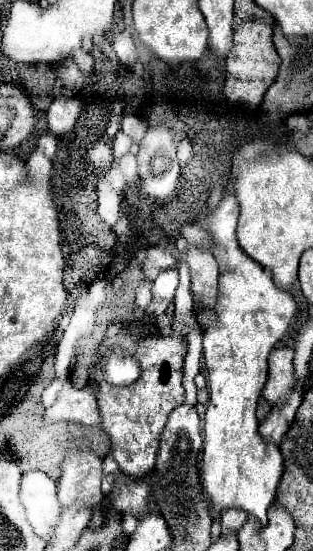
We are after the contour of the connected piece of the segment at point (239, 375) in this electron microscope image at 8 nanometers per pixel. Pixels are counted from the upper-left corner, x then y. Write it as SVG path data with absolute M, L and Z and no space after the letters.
M217 207L201 219L203 229L211 237L209 251L219 263L219 291L217 291L217 303L215 303L217 319L203 333L203 357L209 371L209 407L205 413L205 447L203 447L201 479L203 479L205 493L209 497L209 503L213 507L213 513L237 507L257 517L259 523L265 527L267 509L275 499L275 491L283 473L283 459L281 459L279 447L271 441L263 441L263 437L259 435L259 421L255 417L255 409L257 409L257 399L261 395L261 389L267 381L267 355L287 331L297 307L289 291L273 285L271 271L255 263L239 247L237 237L235 237L237 215L239 215L239 207Z

